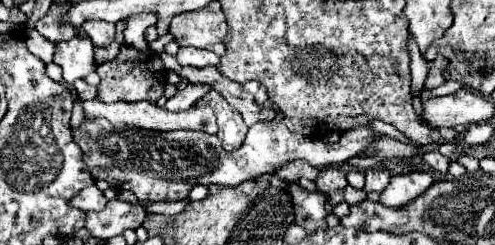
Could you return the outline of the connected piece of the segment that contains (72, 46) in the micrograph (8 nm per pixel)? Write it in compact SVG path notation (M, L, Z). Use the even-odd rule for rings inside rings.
M72 38L68 42L56 42L56 54L54 62L62 68L64 82L68 86L74 84L78 78L86 78L96 70L92 42L82 38Z

